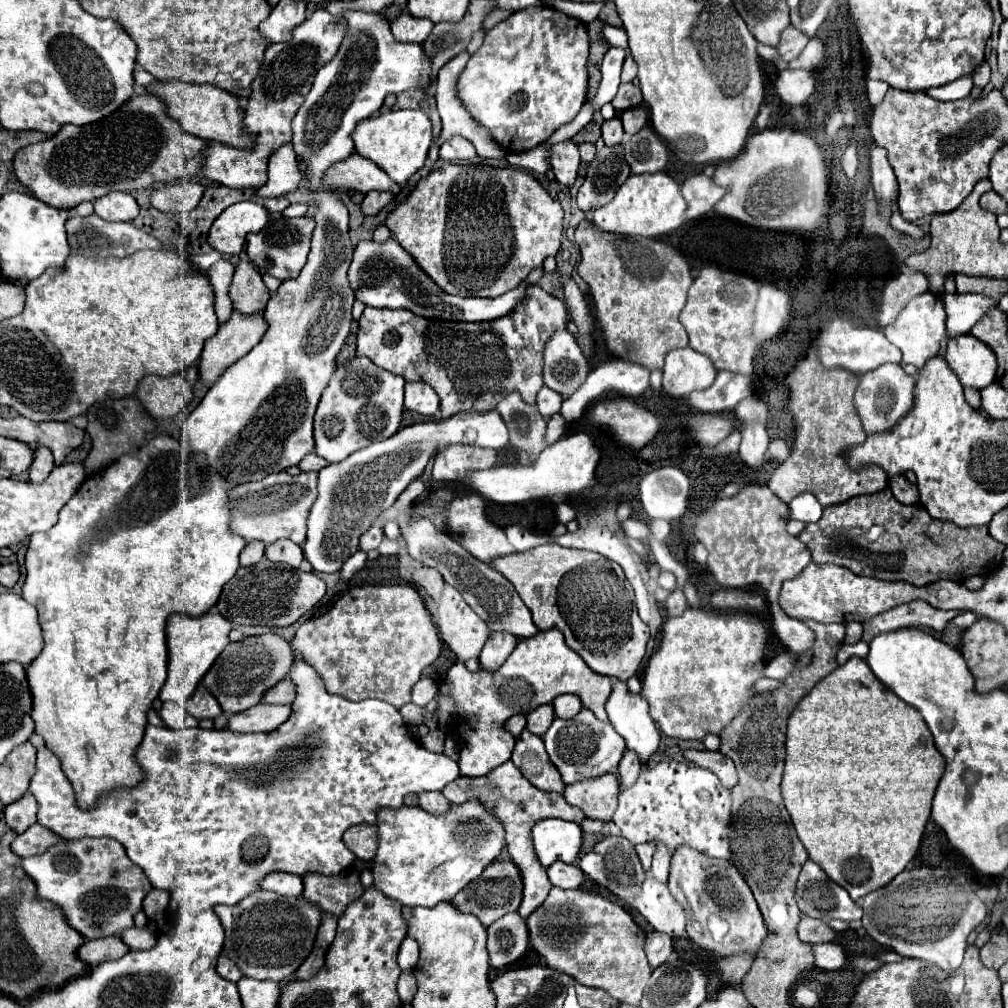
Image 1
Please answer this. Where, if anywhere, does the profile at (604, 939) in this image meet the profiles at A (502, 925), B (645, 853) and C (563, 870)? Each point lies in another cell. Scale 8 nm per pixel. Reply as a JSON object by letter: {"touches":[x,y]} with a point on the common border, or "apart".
{"A":{"touches":[528,933]},"B":"apart","C":{"touches":[564,888]}}

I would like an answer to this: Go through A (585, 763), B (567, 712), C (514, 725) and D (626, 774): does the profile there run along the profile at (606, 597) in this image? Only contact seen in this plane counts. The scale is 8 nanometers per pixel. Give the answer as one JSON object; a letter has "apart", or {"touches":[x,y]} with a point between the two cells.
{"A":"apart","B":"apart","C":"apart","D":"apart"}

